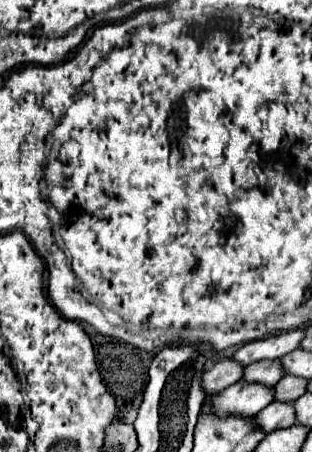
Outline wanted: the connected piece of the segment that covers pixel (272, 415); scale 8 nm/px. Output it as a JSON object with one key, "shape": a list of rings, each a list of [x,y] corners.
{"shape":[[[274,400],[262,412],[258,412],[254,418],[256,418],[256,424],[262,430],[272,432],[272,430],[278,430],[278,428],[294,426],[296,424],[296,410],[294,410],[292,402]]]}

